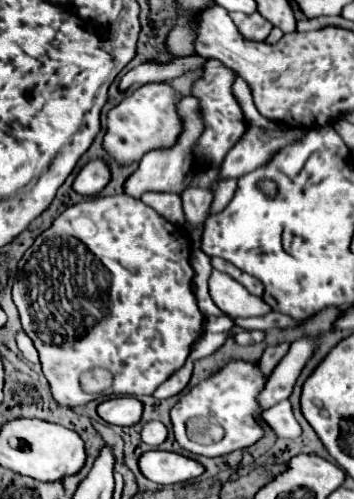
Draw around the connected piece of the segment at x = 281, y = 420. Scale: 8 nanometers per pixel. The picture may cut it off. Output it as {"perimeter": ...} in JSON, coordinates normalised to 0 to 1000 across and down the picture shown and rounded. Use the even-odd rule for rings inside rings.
{"perimeter":[[[816,804],[782,808],[777,816],[743,824],[743,844],[794,880],[839,880],[850,872],[850,856],[845,856],[839,840],[828,836]]]}

